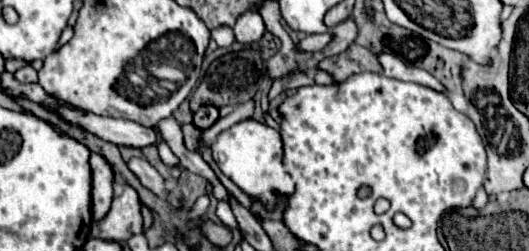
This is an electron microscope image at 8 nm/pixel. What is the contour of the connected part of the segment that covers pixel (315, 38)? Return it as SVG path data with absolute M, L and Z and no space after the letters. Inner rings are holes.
M322 33L322 35L306 35L304 39L300 39L300 41L296 43L296 49L298 49L298 51L308 51L308 53L320 51L320 49L324 49L324 47L328 45L330 39L332 39L330 33Z

